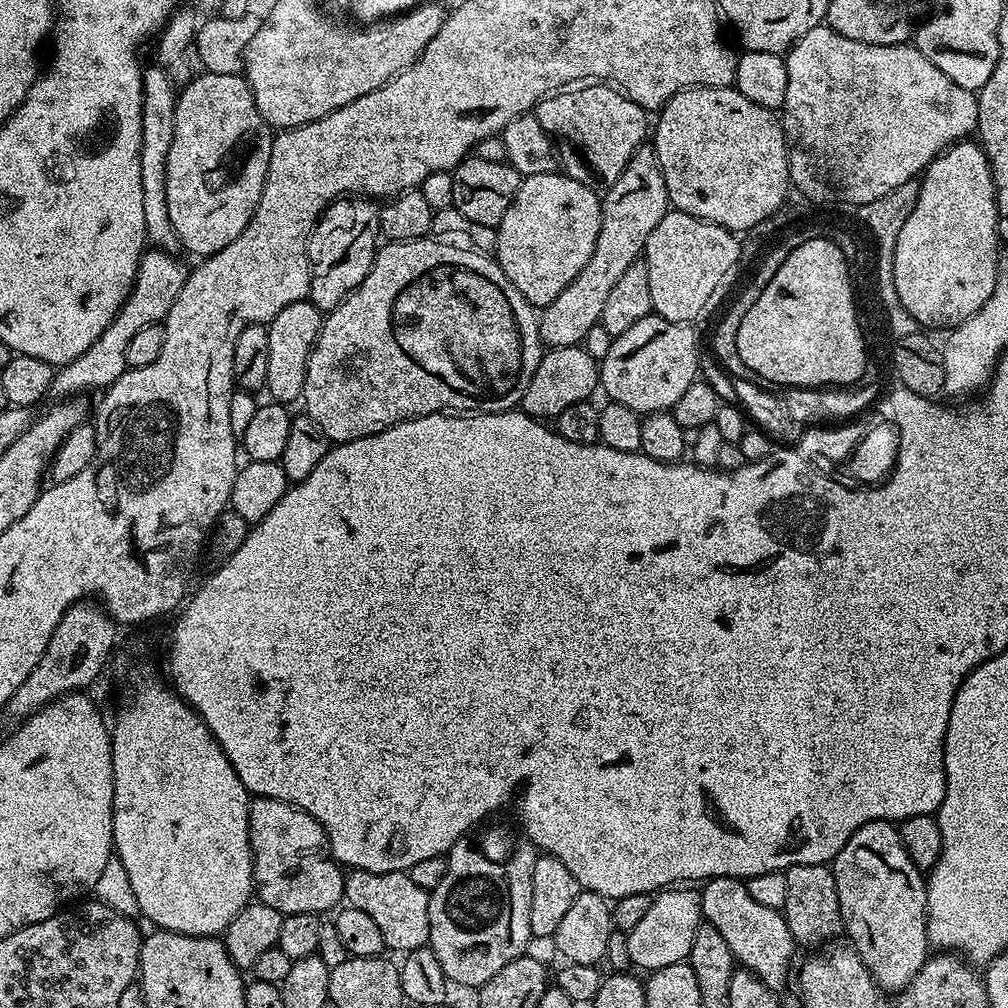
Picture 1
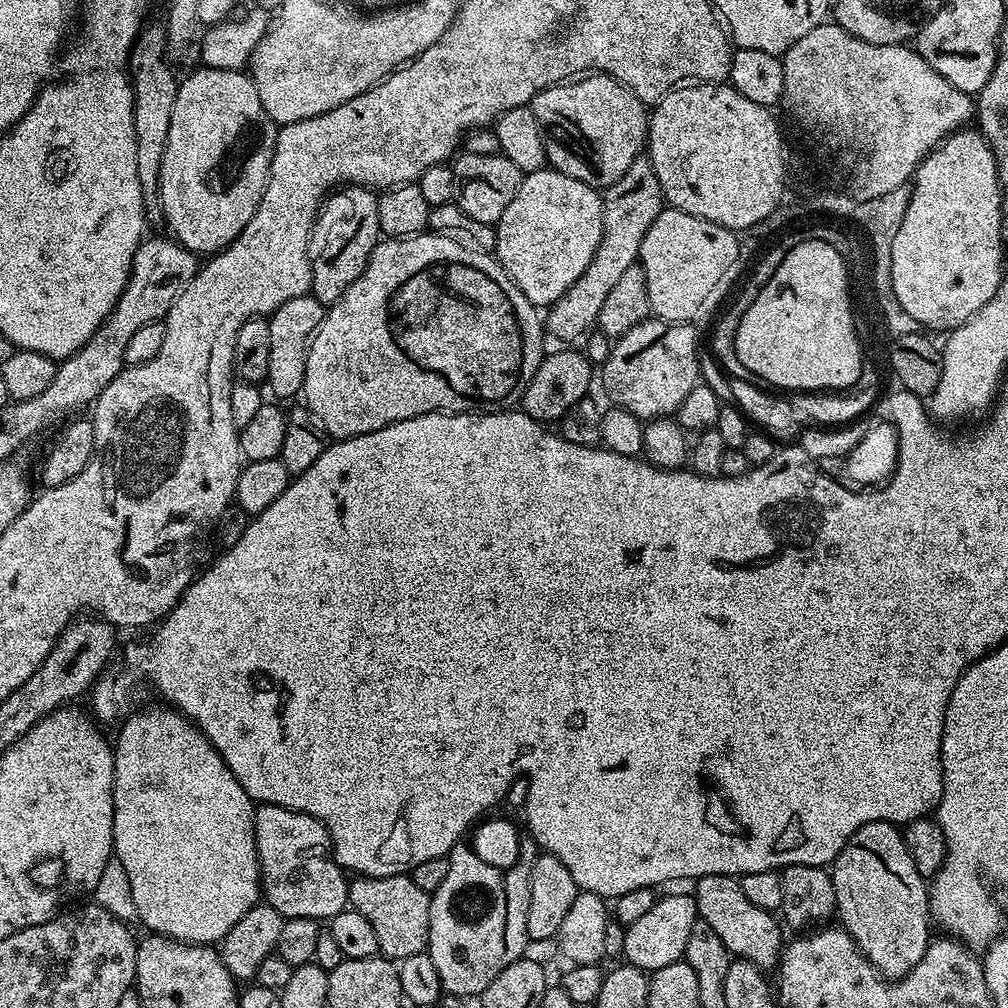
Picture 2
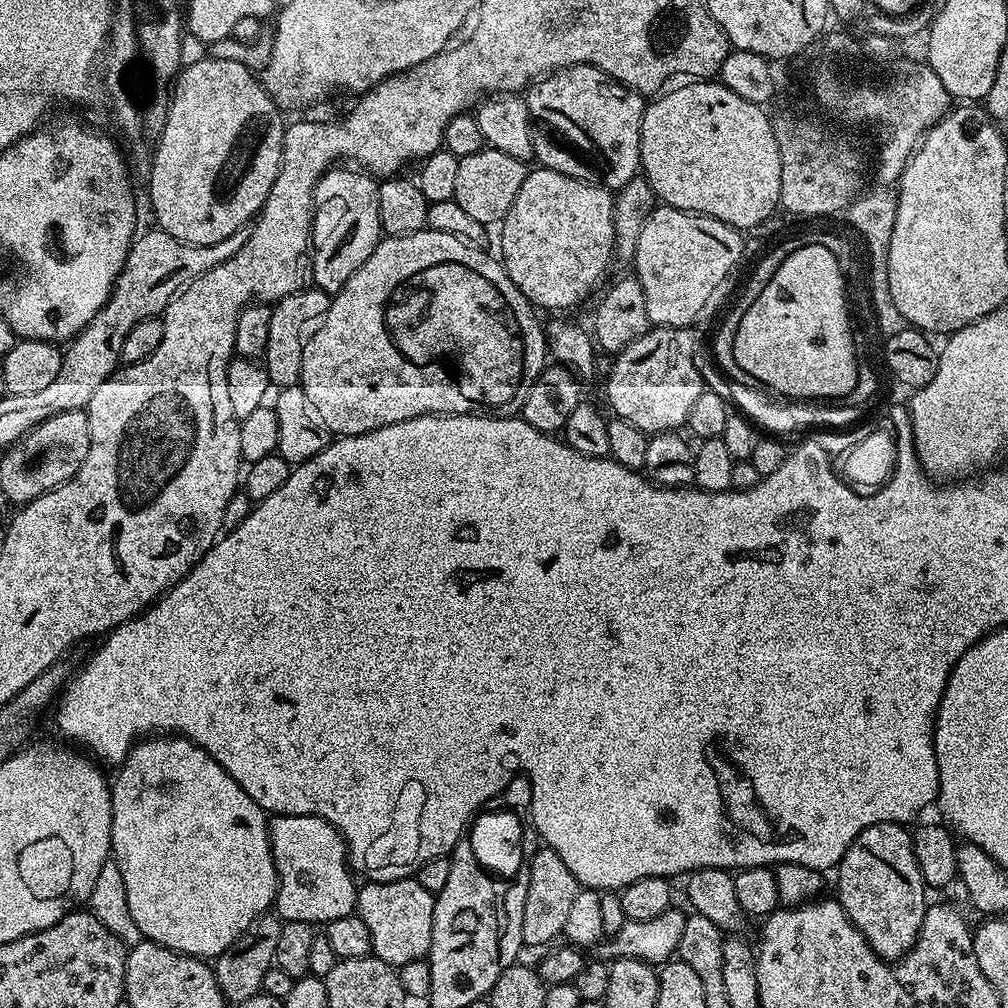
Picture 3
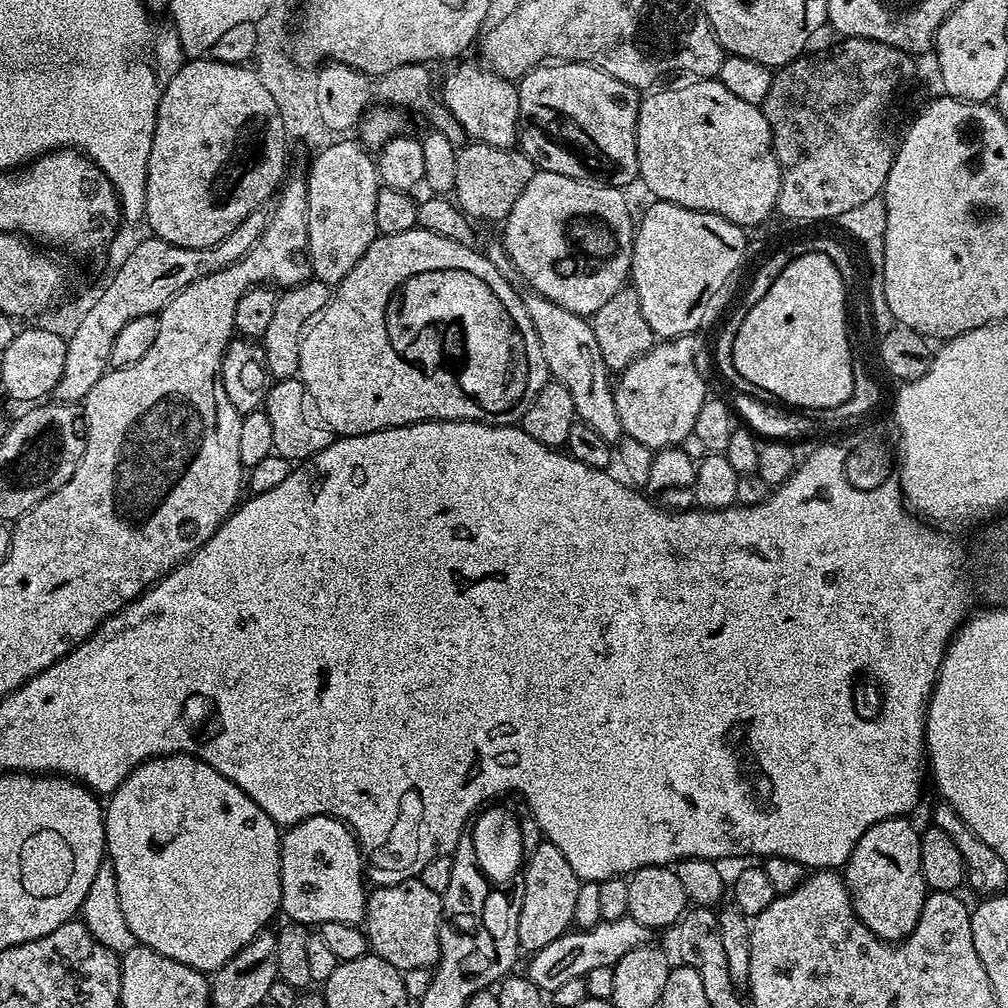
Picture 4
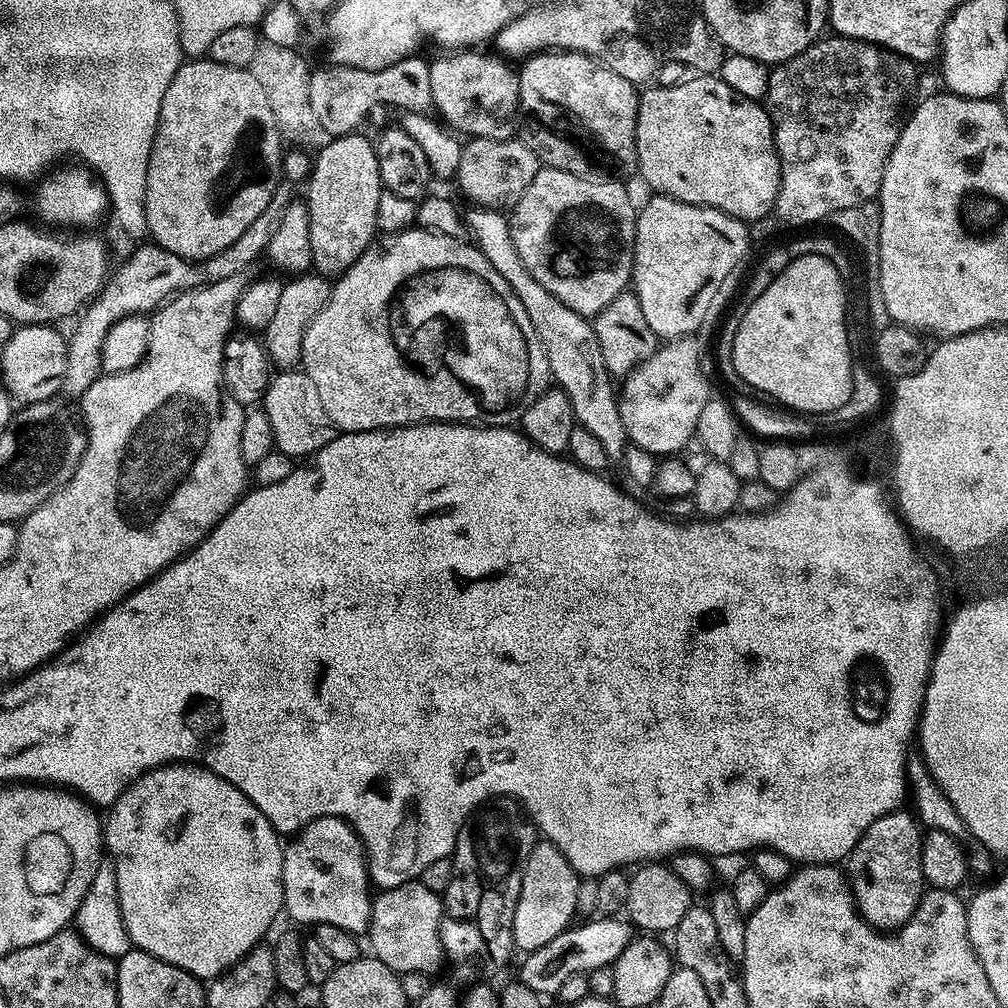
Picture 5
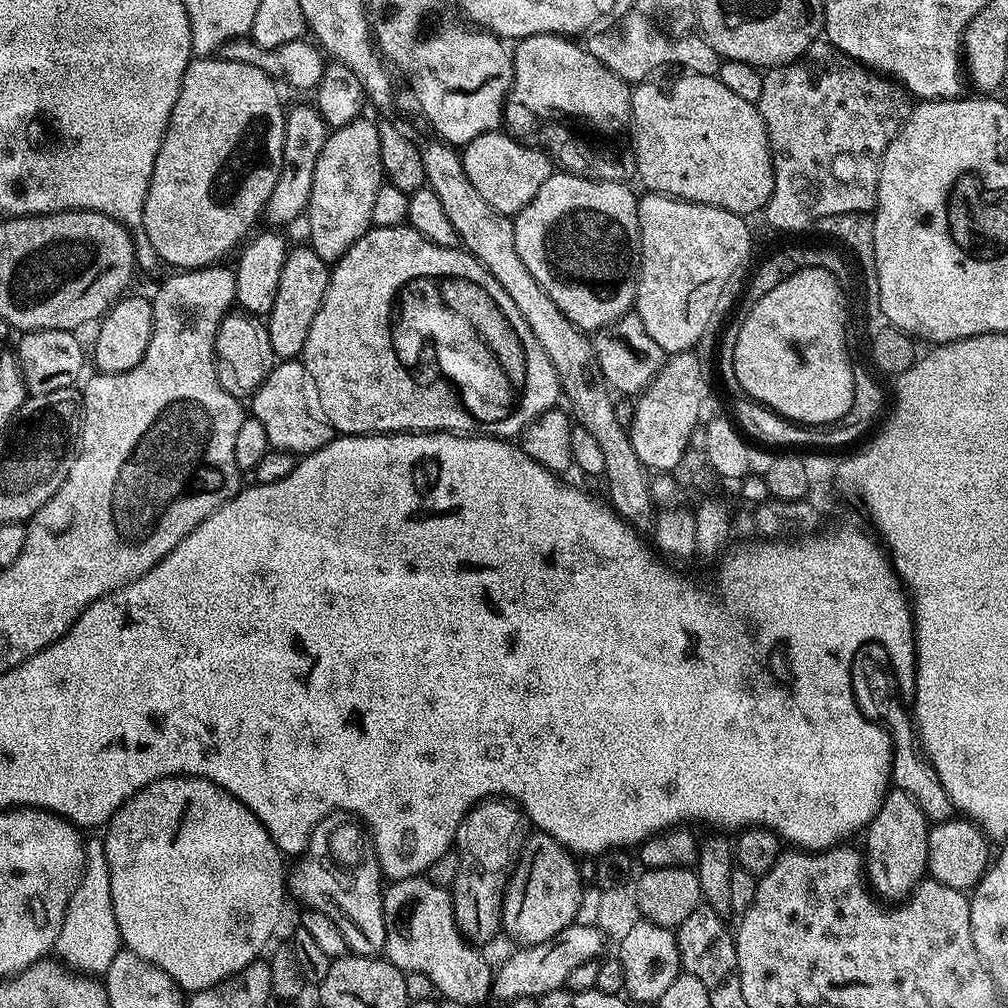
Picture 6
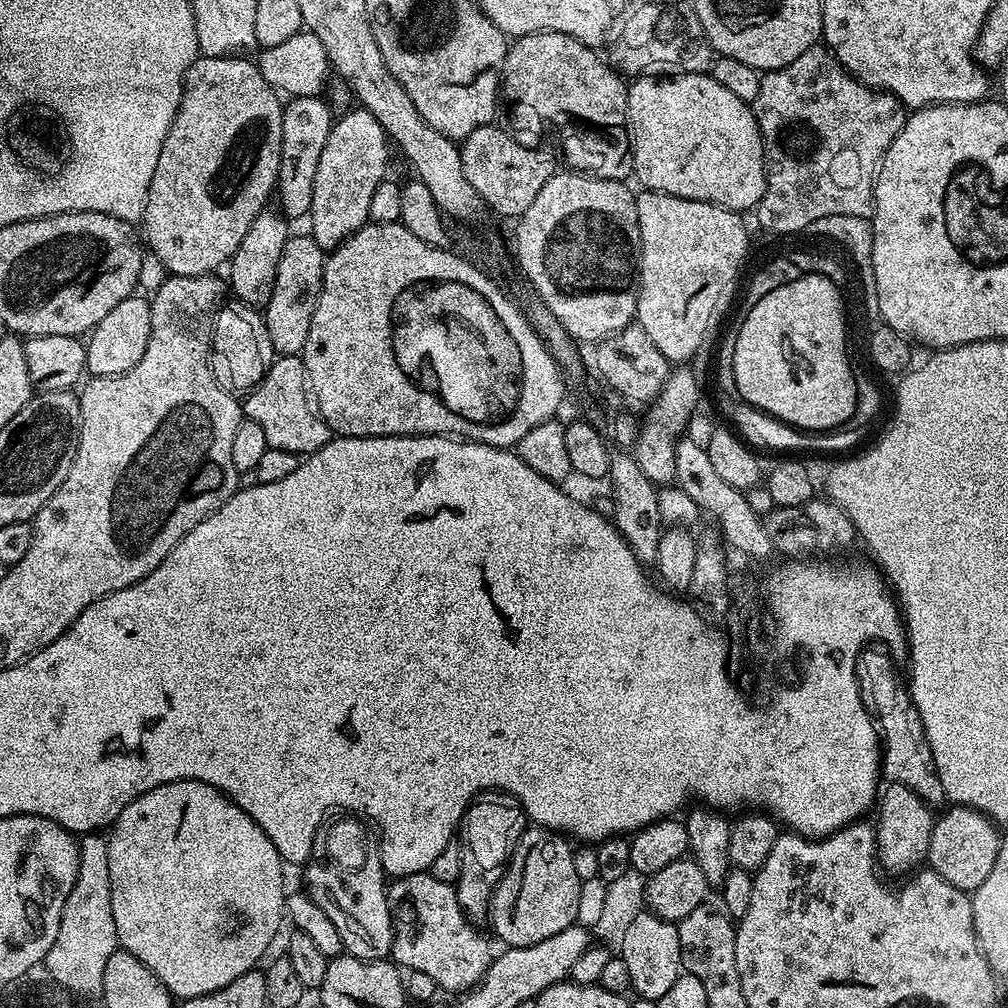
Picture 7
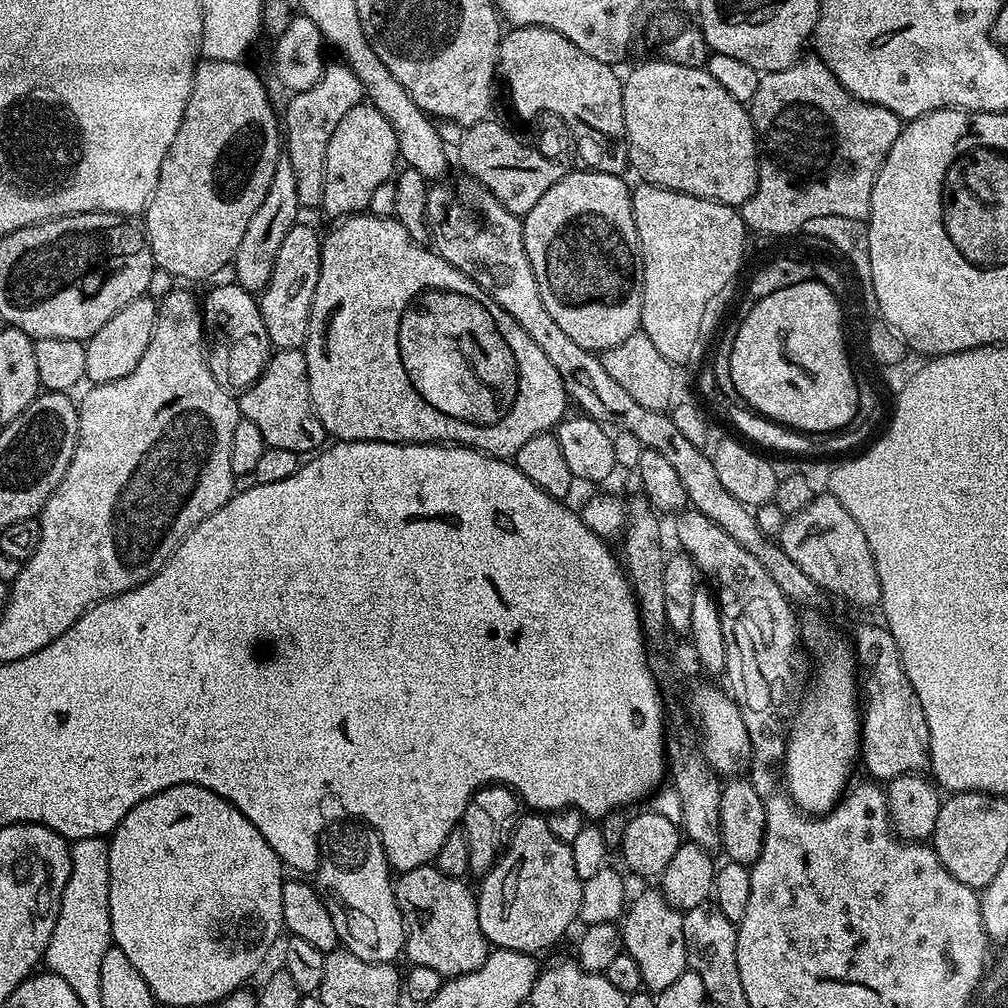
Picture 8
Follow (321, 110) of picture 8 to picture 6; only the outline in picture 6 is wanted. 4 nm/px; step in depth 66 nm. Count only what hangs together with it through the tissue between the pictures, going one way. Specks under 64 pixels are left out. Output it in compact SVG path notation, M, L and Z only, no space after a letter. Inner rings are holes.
M315 106L296 108L293 112L291 109L285 115L282 170L278 174L278 182L274 182L274 194L270 194L263 214L263 219L269 220L273 229L283 229L290 222L294 222L294 218L305 215L314 186L314 166L318 166L318 154L322 154L322 146L329 131L329 126L324 123Z

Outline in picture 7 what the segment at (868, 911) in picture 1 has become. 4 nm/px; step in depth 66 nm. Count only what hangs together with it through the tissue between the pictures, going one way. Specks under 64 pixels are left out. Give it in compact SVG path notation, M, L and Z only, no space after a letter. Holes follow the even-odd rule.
M889 783L887 787L879 793L878 809L880 808L880 813L877 814L876 820L874 819L876 859L879 867L885 873L888 871L908 874L925 863L930 846L934 812L921 796L914 794L914 790L893 783Z

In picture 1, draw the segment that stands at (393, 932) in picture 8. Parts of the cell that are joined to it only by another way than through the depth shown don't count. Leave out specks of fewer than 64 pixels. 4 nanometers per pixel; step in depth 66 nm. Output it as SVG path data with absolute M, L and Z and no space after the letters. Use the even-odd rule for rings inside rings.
M261 796L249 803L248 829L254 865L252 882L259 903L293 916L307 912L331 913L344 900L345 873L330 858L324 827L310 814L292 804Z

